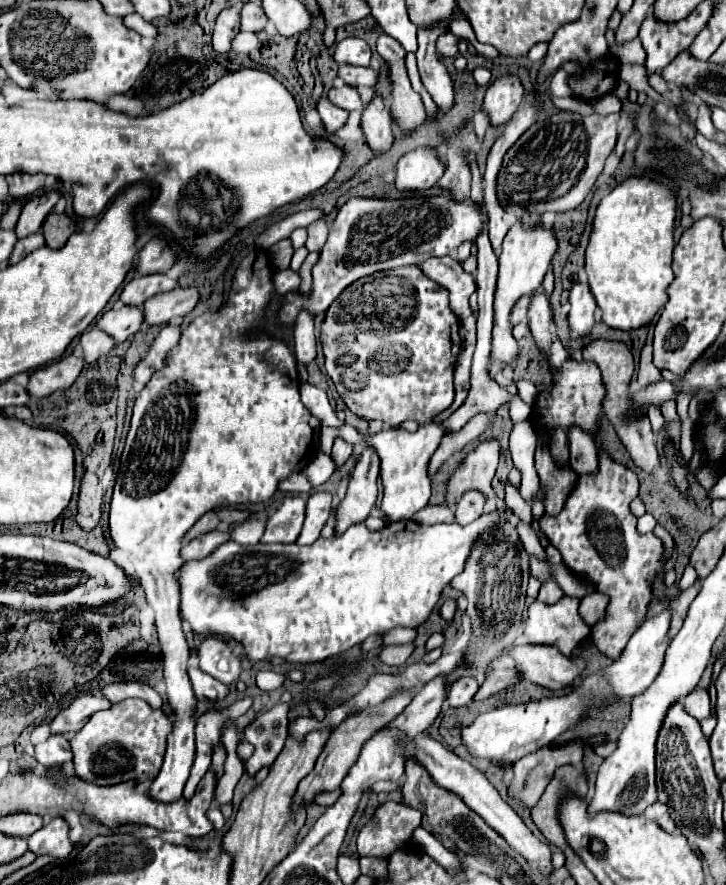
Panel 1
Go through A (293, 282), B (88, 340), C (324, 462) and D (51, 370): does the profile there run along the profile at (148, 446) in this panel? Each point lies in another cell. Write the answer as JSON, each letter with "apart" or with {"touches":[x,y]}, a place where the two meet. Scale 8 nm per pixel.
{"A":{"touches":[271,281]},"B":"apart","C":{"touches":[311,458]},"D":"apart"}

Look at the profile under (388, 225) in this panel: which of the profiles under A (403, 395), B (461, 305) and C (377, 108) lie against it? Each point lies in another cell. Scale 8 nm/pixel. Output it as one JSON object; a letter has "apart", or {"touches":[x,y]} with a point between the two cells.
{"A":{"touches":[368,275]},"B":{"touches":[436,256]},"C":"apart"}

